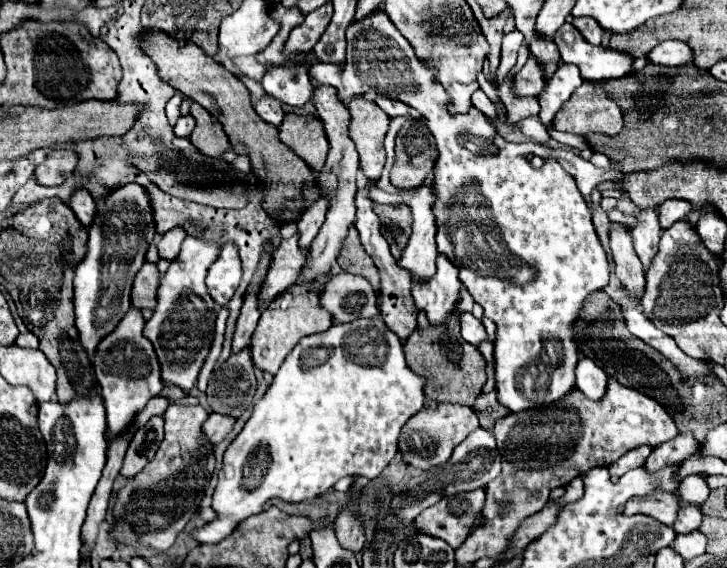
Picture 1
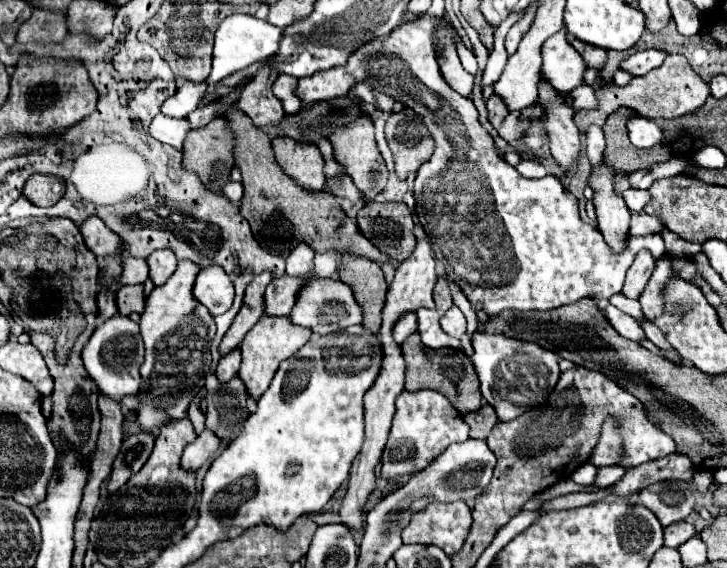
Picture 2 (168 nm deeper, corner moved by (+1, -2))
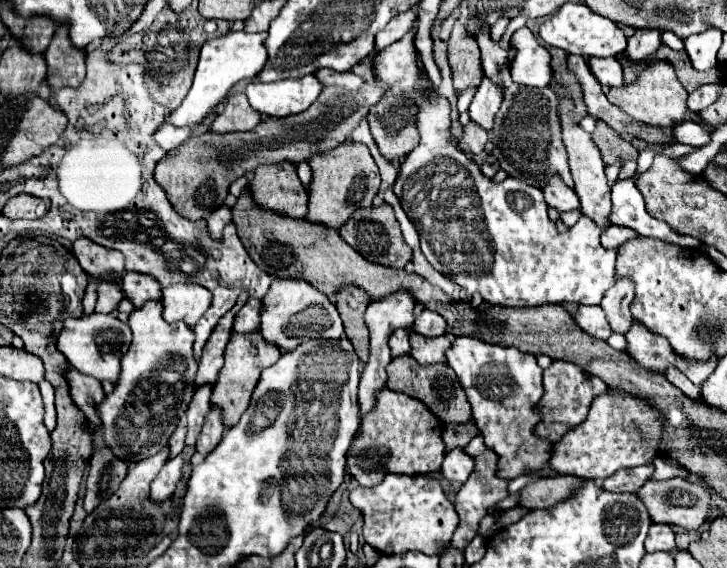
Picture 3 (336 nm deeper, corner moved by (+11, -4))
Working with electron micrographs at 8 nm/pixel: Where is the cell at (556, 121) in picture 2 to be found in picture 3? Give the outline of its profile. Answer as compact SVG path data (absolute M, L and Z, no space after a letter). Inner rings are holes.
M552 178L550 184L544 188L544 200L550 208L562 212L568 210L580 210L580 202L576 198L576 192L568 188L560 178Z

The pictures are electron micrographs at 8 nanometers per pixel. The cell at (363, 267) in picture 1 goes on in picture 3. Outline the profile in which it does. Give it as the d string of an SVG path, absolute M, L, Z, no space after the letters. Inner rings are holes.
M346 286L336 294L336 308L344 322L344 332L362 362L368 360L368 328L364 324L364 310L370 304L364 290Z

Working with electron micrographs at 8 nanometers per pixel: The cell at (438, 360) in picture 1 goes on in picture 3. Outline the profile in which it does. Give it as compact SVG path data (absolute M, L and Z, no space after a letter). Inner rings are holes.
M398 356L388 364L388 386L390 390L404 392L420 402L424 402L428 408L432 408L432 414L440 418L444 424L464 424L470 422L470 404L466 400L464 390L456 382L456 374L446 366L445 362L434 363L428 366L416 364L412 356Z

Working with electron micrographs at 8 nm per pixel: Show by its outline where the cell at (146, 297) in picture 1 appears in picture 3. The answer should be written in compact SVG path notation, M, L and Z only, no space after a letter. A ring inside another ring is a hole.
M102 282L98 284L98 302L96 302L96 312L102 314L110 314L112 310L116 310L118 302L122 300L122 290L118 288L118 284L108 284Z

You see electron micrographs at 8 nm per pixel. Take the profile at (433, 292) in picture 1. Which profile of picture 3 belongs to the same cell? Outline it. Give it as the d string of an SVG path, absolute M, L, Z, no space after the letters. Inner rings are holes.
M410 334L410 344L412 352L410 356L420 364L428 366L434 362L444 362L444 352L450 348L450 338L448 336L438 336L438 338L424 338L420 334Z

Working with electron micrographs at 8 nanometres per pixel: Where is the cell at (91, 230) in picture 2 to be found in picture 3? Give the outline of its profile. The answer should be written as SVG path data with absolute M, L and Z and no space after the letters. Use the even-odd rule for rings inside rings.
M80 238L74 244L74 256L82 270L94 278L120 280L124 276L124 256L116 250L108 250L100 244L94 244L88 238Z

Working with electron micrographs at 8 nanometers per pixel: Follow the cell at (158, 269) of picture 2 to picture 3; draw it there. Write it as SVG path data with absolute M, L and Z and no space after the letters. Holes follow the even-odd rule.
M126 272L120 290L124 290L124 298L128 298L134 304L134 310L144 306L144 302L160 300L162 296L160 284L152 276L136 274L136 272Z

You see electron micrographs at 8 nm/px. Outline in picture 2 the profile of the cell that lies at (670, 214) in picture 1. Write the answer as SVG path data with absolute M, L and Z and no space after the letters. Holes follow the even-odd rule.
M632 214L630 222L630 236L646 236L646 234L658 234L664 230L664 224L658 220L658 216L650 214Z

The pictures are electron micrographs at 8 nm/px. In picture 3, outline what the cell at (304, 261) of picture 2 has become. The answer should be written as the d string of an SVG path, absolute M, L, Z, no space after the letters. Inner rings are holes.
M272 280L270 290L262 298L262 312L260 312L260 326L262 338L272 342L276 348L284 352L294 350L300 342L312 338L344 338L344 328L336 306L330 302L328 296L320 294L304 280Z

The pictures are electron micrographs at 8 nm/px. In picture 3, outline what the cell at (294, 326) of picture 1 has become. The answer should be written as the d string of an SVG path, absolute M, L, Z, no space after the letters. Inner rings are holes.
M254 330L250 334L232 334L232 338L224 350L224 366L218 374L216 386L212 388L212 396L210 396L210 404L222 410L226 428L238 424L240 416L244 414L244 410L250 404L250 396L254 392L254 386L256 386L262 370L276 364L276 360L280 356L282 356L282 352L276 346L266 344L258 330Z

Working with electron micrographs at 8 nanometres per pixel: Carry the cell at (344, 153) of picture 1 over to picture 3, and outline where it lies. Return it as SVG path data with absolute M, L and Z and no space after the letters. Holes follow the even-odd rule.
M250 298L250 300L242 306L242 310L238 312L238 316L234 318L232 332L248 334L248 332L256 330L258 324L260 324L260 300Z

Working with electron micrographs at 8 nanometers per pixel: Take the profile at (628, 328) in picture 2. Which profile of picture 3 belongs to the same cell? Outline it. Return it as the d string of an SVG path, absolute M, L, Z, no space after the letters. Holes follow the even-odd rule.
M580 306L578 316L574 316L574 320L580 326L580 330L584 330L586 334L592 334L594 338L606 340L612 334L606 314L600 306Z

